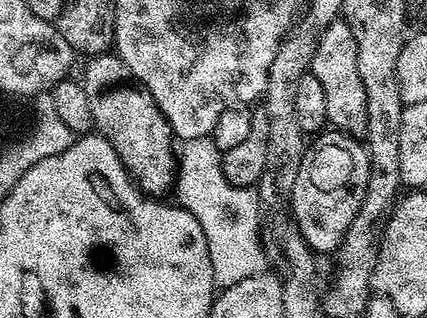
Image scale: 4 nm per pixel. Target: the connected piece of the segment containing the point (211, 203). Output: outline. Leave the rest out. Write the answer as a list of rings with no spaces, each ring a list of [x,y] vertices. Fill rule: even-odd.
[[[212,136],[184,140],[179,147],[175,193],[178,193],[176,202],[199,221],[211,254],[213,280],[224,289],[260,274],[266,268],[267,253],[261,236],[260,192],[253,187],[237,187],[228,182],[223,173],[222,157],[223,152]]]

